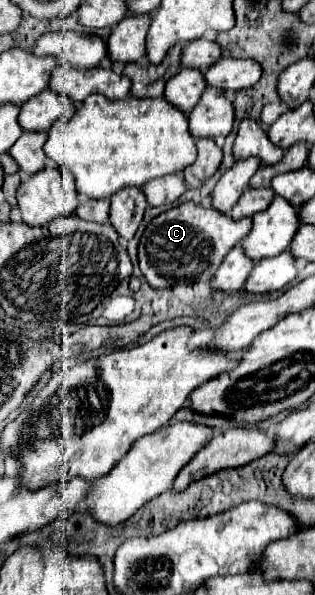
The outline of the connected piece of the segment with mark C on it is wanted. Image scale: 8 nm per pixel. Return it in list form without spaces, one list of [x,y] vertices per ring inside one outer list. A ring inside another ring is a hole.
[[[183,202],[149,222],[139,242],[139,268],[153,288],[205,282],[221,266],[227,252],[237,246],[253,228],[251,218],[233,220],[215,208]]]

